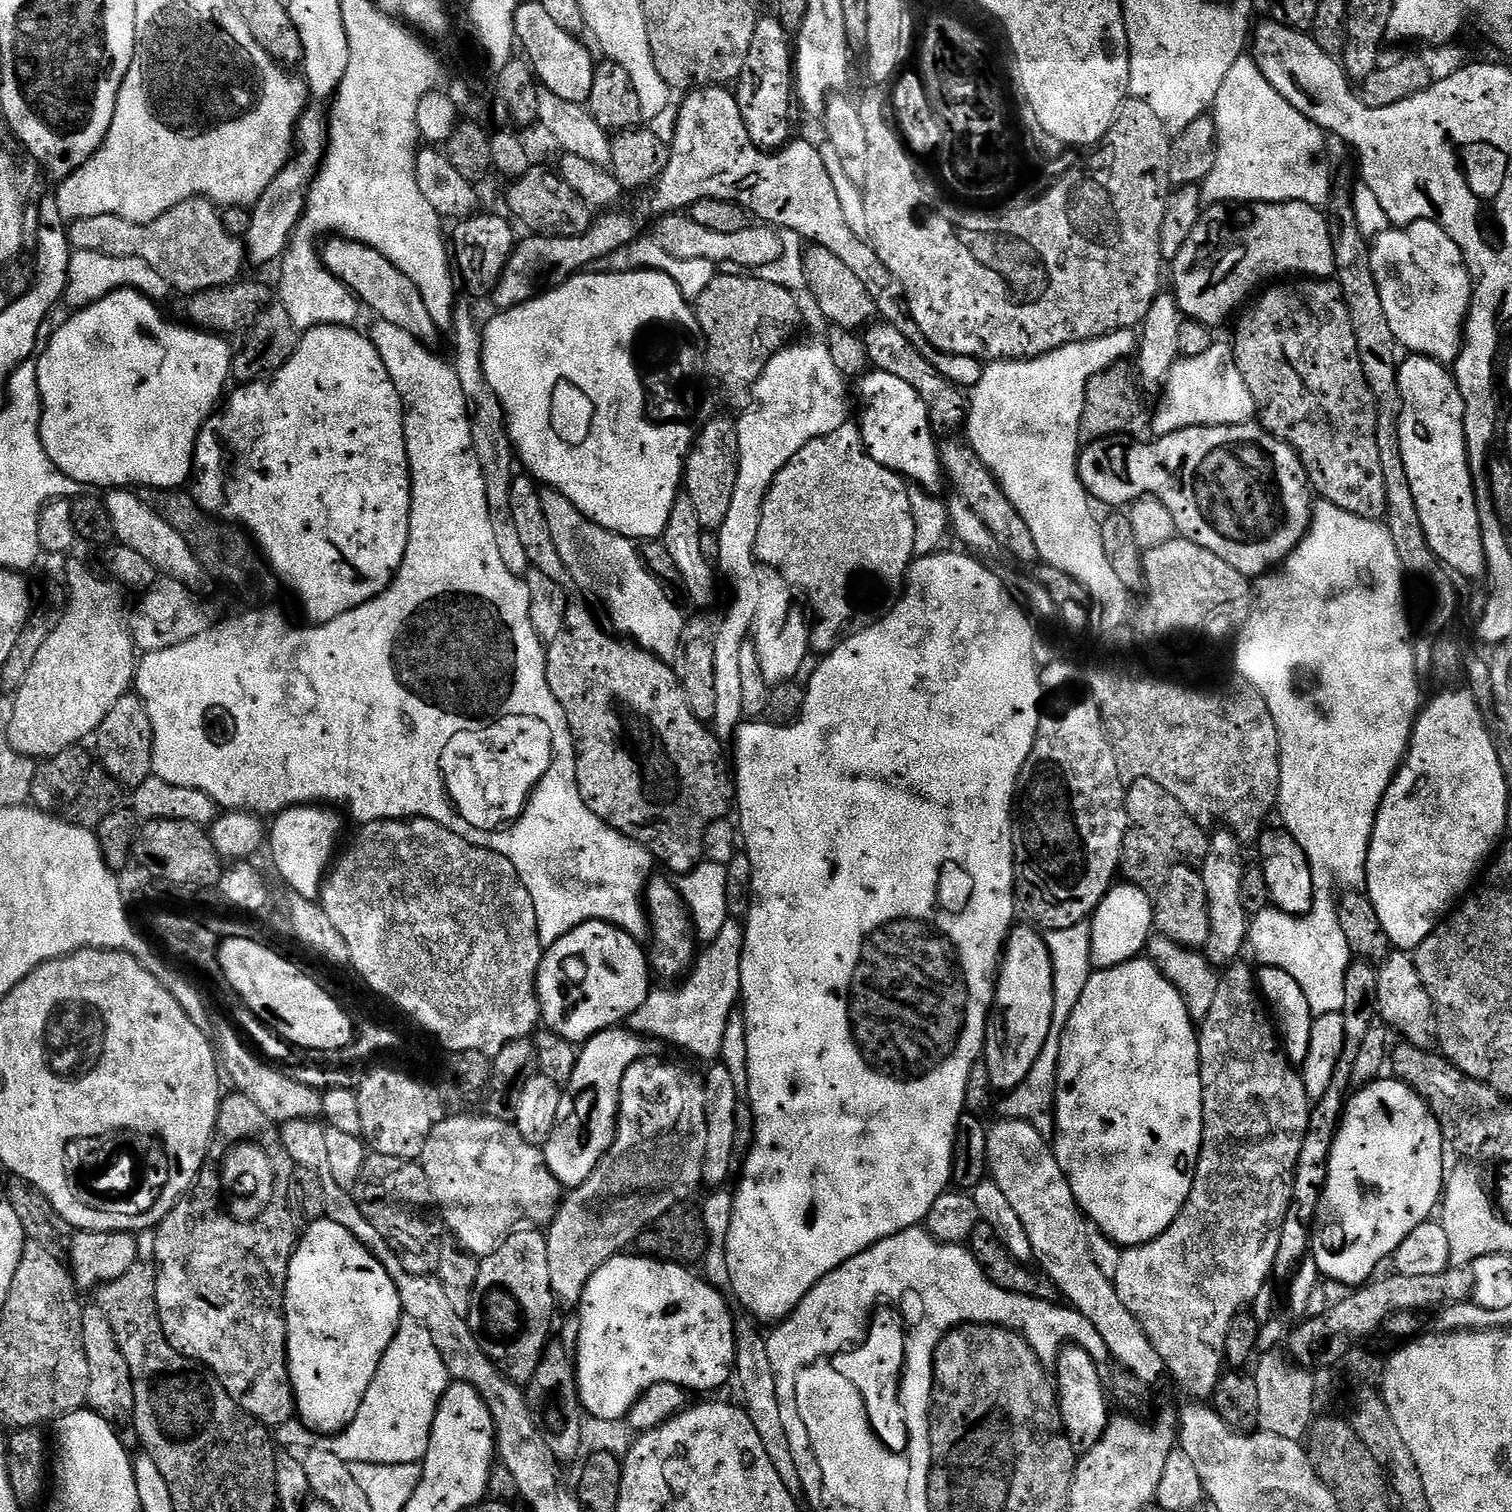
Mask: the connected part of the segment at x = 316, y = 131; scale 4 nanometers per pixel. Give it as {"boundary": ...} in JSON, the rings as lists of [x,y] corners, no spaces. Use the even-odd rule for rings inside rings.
{"boundary":[[[309,106],[305,108],[304,113],[300,115],[300,121],[296,123],[296,135],[294,137],[294,147],[292,149],[291,159],[284,165],[284,169],[262,190],[262,198],[251,205],[250,211],[253,222],[251,223],[250,232],[244,239],[246,258],[249,265],[264,266],[274,261],[276,263],[283,257],[291,243],[291,239],[300,225],[300,219],[304,216],[304,208],[308,204],[308,189],[311,188],[317,172],[320,171],[320,163],[324,161],[324,154],[328,147],[328,126],[330,120],[320,108]]]}

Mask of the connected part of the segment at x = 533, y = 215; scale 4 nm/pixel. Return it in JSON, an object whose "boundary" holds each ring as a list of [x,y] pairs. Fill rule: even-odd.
{"boundary":[[[533,166],[526,174],[509,183],[508,208],[528,227],[529,233],[538,236],[574,238],[592,228],[594,209],[576,193],[562,177],[548,168]]]}

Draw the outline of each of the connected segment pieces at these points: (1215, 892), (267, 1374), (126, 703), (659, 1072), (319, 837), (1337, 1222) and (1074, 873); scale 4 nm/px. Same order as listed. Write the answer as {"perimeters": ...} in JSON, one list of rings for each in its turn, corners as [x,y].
{"perimeters":[[[[1216,830],[1207,837],[1204,859],[1198,871],[1206,886],[1206,902],[1210,914],[1210,938],[1206,945],[1206,955],[1214,966],[1228,966],[1237,959],[1240,951],[1245,951],[1248,943],[1250,917],[1242,910],[1241,883],[1242,870],[1246,867],[1246,859],[1240,851],[1242,845],[1232,832]]],[[[233,1091],[231,1095],[225,1095],[220,1101],[220,1117],[216,1119],[216,1135],[214,1137],[215,1149],[220,1149],[222,1152],[227,1148],[242,1144],[245,1138],[258,1136],[256,1138],[258,1145],[271,1160],[272,1184],[270,1184],[270,1194],[268,1194],[268,1198],[254,1198],[254,1194],[240,1194],[236,1190],[236,1184],[228,1182],[226,1173],[222,1169],[220,1171],[215,1170],[215,1172],[211,1172],[211,1170],[201,1172],[196,1177],[196,1182],[190,1191],[180,1197],[180,1201],[169,1210],[166,1218],[155,1227],[157,1250],[154,1263],[158,1269],[156,1301],[160,1311],[162,1330],[170,1342],[170,1346],[174,1346],[174,1350],[178,1350],[178,1354],[196,1361],[197,1364],[204,1365],[215,1376],[218,1383],[224,1387],[226,1394],[230,1394],[230,1398],[234,1398],[234,1402],[238,1402],[238,1406],[242,1406],[242,1410],[246,1410],[246,1414],[253,1416],[265,1428],[275,1430],[278,1426],[282,1426],[282,1422],[290,1422],[296,1416],[296,1395],[292,1393],[292,1379],[288,1373],[288,1327],[284,1317],[284,1295],[286,1294],[286,1282],[290,1270],[290,1258],[296,1251],[298,1243],[298,1228],[296,1232],[298,1217],[294,1214],[294,1205],[292,1205],[292,1198],[289,1196],[290,1178],[293,1177],[295,1164],[284,1143],[281,1142],[279,1127],[274,1121],[266,1118],[266,1114],[262,1114],[262,1110],[258,1110],[258,1106],[254,1106],[254,1102],[250,1102],[250,1098],[246,1098],[241,1092]]],[[[135,694],[118,698],[110,706],[110,714],[94,733],[99,767],[115,778],[125,789],[135,790],[154,775],[152,771],[152,727],[144,701]]],[[[641,1058],[633,1062],[626,1070],[626,1074],[622,1078],[622,1086],[620,1087],[620,1115],[616,1117],[616,1138],[612,1141],[608,1148],[608,1153],[600,1159],[596,1169],[590,1174],[590,1178],[586,1178],[586,1182],[582,1182],[582,1186],[571,1189],[563,1197],[562,1203],[557,1211],[556,1217],[552,1223],[547,1225],[546,1235],[548,1238],[548,1257],[550,1258],[550,1286],[552,1287],[552,1295],[556,1297],[561,1305],[572,1304],[579,1305],[586,1282],[590,1282],[590,1278],[599,1268],[605,1264],[612,1256],[619,1256],[625,1251],[624,1248],[633,1243],[635,1238],[643,1228],[650,1226],[658,1218],[662,1218],[662,1214],[666,1214],[666,1210],[683,1205],[692,1196],[692,1191],[702,1184],[702,1162],[706,1158],[706,1102],[704,1101],[704,1086],[701,1077],[695,1076],[692,1072],[687,1072],[680,1064],[667,1064],[664,1060],[648,1060],[649,1058]]],[[[301,804],[299,808],[287,808],[279,813],[270,824],[270,848],[272,844],[272,860],[276,863],[276,872],[292,887],[289,889],[295,895],[307,900],[316,900],[319,897],[324,877],[338,852],[336,839],[340,836],[340,816],[336,812],[339,811],[328,806]]],[[[1377,1078],[1371,1084],[1365,1084],[1359,1089],[1356,1097],[1347,1101],[1344,1114],[1339,1128],[1336,1130],[1336,1137],[1332,1143],[1332,1149],[1328,1155],[1328,1177],[1326,1186],[1320,1193],[1320,1205],[1316,1211],[1316,1222],[1310,1232],[1310,1256],[1316,1261],[1319,1275],[1325,1281],[1333,1280],[1347,1286],[1362,1286],[1372,1277],[1376,1266],[1387,1261],[1395,1252],[1396,1248],[1402,1244],[1406,1234],[1410,1234],[1418,1226],[1429,1223],[1437,1211],[1444,1195],[1444,1182],[1446,1179],[1446,1167],[1444,1168],[1444,1152],[1446,1145],[1442,1138],[1442,1130],[1436,1121],[1436,1115],[1428,1109],[1427,1102],[1416,1093],[1410,1086],[1406,1086],[1402,1081],[1395,1078]]],[[[1072,700],[1061,712],[1052,712],[1041,715],[1040,725],[1036,731],[1034,750],[1030,750],[1030,758],[1020,771],[1018,785],[1018,803],[1014,808],[1014,827],[1012,841],[1016,847],[1016,874],[1019,880],[1015,889],[1018,908],[1021,913],[1029,916],[1031,923],[1037,929],[1053,932],[1054,930],[1070,930],[1070,926],[1085,923],[1092,916],[1096,907],[1103,902],[1103,898],[1112,888],[1115,876],[1120,872],[1120,856],[1124,852],[1124,839],[1128,833],[1128,810],[1124,806],[1126,795],[1126,780],[1120,775],[1118,762],[1114,758],[1112,743],[1108,741],[1108,732],[1104,729],[1104,719],[1098,710],[1095,700]]]]}

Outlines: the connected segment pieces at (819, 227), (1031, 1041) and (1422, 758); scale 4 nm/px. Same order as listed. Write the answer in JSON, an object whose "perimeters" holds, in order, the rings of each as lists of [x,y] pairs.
{"perimeters":[[[[724,86],[698,88],[687,93],[681,100],[684,101],[680,104],[680,113],[676,112],[674,116],[676,134],[670,145],[669,161],[666,168],[662,170],[661,176],[642,196],[644,201],[641,202],[640,208],[646,215],[652,216],[651,218],[659,218],[680,214],[691,209],[694,202],[706,198],[729,200],[740,204],[755,219],[756,216],[760,219],[757,221],[763,222],[765,225],[777,230],[793,232],[809,245],[830,250],[830,254],[835,254],[861,280],[862,286],[866,286],[866,294],[870,294],[877,313],[887,323],[902,330],[904,337],[918,349],[922,358],[926,358],[926,362],[930,362],[930,366],[934,366],[934,370],[938,370],[938,374],[942,374],[942,378],[946,378],[961,390],[970,390],[974,386],[978,386],[985,369],[985,365],[981,361],[966,354],[950,354],[938,350],[928,341],[926,334],[922,334],[922,330],[918,330],[918,322],[914,322],[914,318],[908,314],[903,288],[890,274],[890,270],[886,270],[882,258],[878,258],[871,243],[859,231],[856,233],[852,229],[853,221],[846,214],[846,210],[842,210],[842,202],[838,202],[838,193],[834,190],[834,182],[830,182],[826,162],[817,145],[812,145],[808,140],[793,139],[775,152],[760,151],[754,146],[754,142],[750,142],[750,134],[746,134],[746,122],[742,122],[742,110],[738,110],[735,95]]],[[[1016,926],[1008,933],[996,978],[996,996],[992,1000],[992,1011],[988,1013],[988,1033],[984,1039],[982,1063],[990,1074],[993,1089],[1000,1094],[1012,1092],[1026,1078],[1026,1074],[1030,1074],[1030,1066],[1038,1062],[1038,1054],[1042,1054],[1042,1046],[1046,1046],[1046,1038],[1052,1029],[1050,1018],[1054,1010],[1054,986],[1046,940],[1035,927],[1027,927]]],[[[1440,690],[1440,693],[1429,704],[1427,701],[1419,709],[1412,726],[1412,738],[1408,741],[1407,753],[1396,770],[1396,777],[1392,779],[1392,784],[1382,798],[1379,810],[1376,811],[1376,821],[1372,827],[1372,841],[1368,844],[1366,895],[1378,914],[1378,922],[1382,922],[1382,930],[1386,930],[1389,945],[1396,950],[1414,950],[1426,937],[1431,936],[1436,925],[1444,919],[1449,909],[1473,887],[1482,865],[1493,855],[1494,849],[1497,847],[1496,839],[1502,834],[1505,835],[1506,832],[1506,814],[1510,811],[1510,804],[1508,804],[1510,790],[1506,786],[1500,752],[1498,747],[1496,748],[1495,742],[1492,741],[1487,726],[1484,725],[1485,713],[1475,704],[1475,700],[1468,690],[1450,691],[1454,690]]]]}

